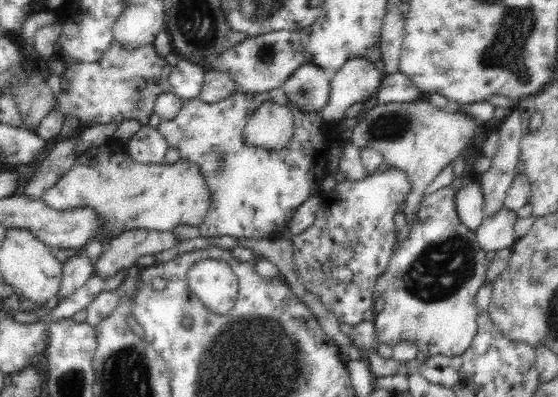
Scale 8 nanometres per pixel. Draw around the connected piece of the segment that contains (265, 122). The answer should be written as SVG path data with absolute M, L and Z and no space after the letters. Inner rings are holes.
M271 100L262 102L242 130L249 146L279 150L293 138L293 113L290 107Z

